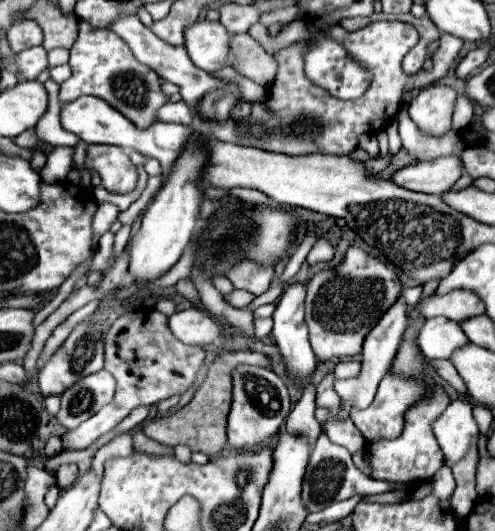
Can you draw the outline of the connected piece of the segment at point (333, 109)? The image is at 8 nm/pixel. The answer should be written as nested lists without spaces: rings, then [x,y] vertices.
[[[374,21],[366,25],[364,29],[358,29],[354,33],[346,31],[344,27],[334,27],[332,37],[340,41],[356,59],[364,61],[372,69],[374,81],[370,89],[354,99],[354,101],[342,101],[332,95],[328,95],[324,89],[312,85],[304,77],[302,69],[302,43],[294,43],[286,49],[282,49],[276,57],[278,61],[278,73],[272,83],[270,95],[262,103],[246,103],[240,101],[238,107],[232,111],[232,117],[222,123],[202,123],[202,127],[212,133],[218,141],[238,143],[238,145],[252,145],[266,151],[276,153],[288,153],[288,155],[308,155],[308,153],[324,153],[324,155],[350,155],[358,147],[358,135],[362,133],[378,133],[380,129],[386,129],[386,125],[396,117],[392,109],[398,109],[402,93],[410,87],[426,87],[430,83],[440,81],[456,61],[464,41],[454,35],[442,35],[440,47],[436,53],[436,65],[432,71],[420,71],[418,75],[408,77],[404,71],[400,71],[400,61],[404,55],[418,43],[420,35],[414,25],[404,21]]]

